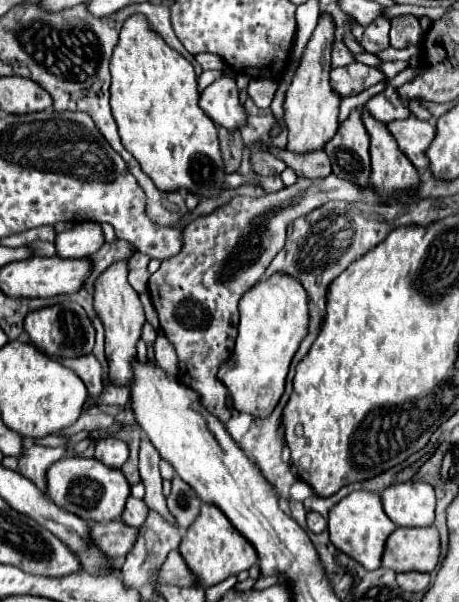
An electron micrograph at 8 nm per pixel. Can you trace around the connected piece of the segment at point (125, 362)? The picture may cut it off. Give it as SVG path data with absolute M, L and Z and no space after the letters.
M125 259L105 269L95 281L95 299L93 299L93 309L105 329L105 353L109 363L109 375L117 385L125 385L125 387L131 383L131 375L133 375L131 361L135 359L135 353L137 353L135 343L141 337L141 327L145 323L143 305L135 289L129 285L127 273L129 273L129 261Z

